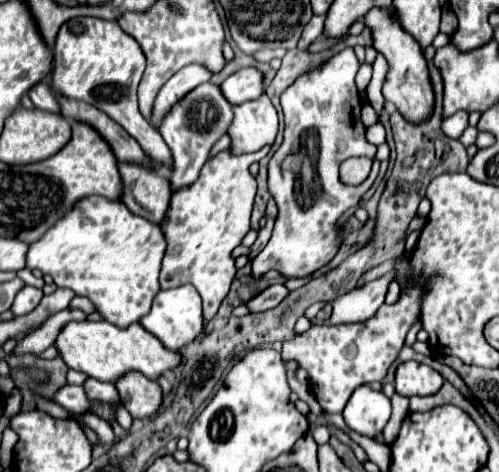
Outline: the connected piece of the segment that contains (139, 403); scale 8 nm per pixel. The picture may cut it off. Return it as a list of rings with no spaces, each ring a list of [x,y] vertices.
[[[128,373],[128,377],[122,377],[122,381],[116,381],[114,385],[132,417],[146,419],[160,409],[162,389],[156,381],[142,377],[142,373]]]

